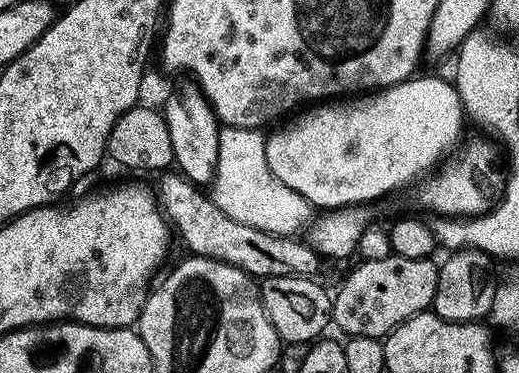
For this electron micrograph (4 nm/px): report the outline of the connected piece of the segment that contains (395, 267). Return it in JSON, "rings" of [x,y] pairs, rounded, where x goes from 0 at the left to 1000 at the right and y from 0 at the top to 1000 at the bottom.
{"rings":[[[757,684],[721,689],[690,710],[642,788],[642,869],[667,890],[669,906],[709,901],[742,906],[765,871],[794,845],[823,836],[834,820],[844,756],[844,710],[827,689],[778,694]]]}

